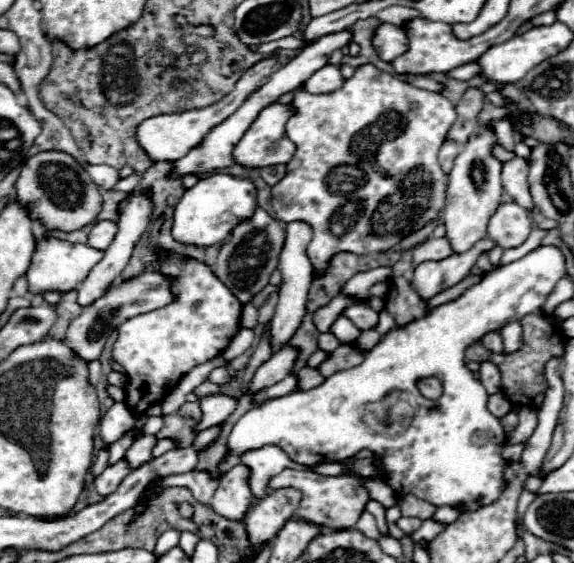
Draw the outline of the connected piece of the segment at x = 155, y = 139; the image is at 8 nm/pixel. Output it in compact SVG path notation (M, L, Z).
M271 57L271 59L265 59L257 65L253 65L235 85L235 89L225 95L219 103L215 105L209 105L209 107L203 107L203 109L193 109L193 111L183 111L183 113L171 113L171 115L155 115L155 117L149 117L145 119L143 123L139 123L137 127L137 141L139 145L145 149L145 153L149 155L149 159L153 163L159 163L159 161L173 161L173 159L181 159L181 155L187 155L193 147L197 147L197 143L201 143L201 139L205 139L205 135L217 127L217 123L223 123L229 115L233 115L241 103L251 95L251 91L255 87L259 87L277 67L277 59Z

